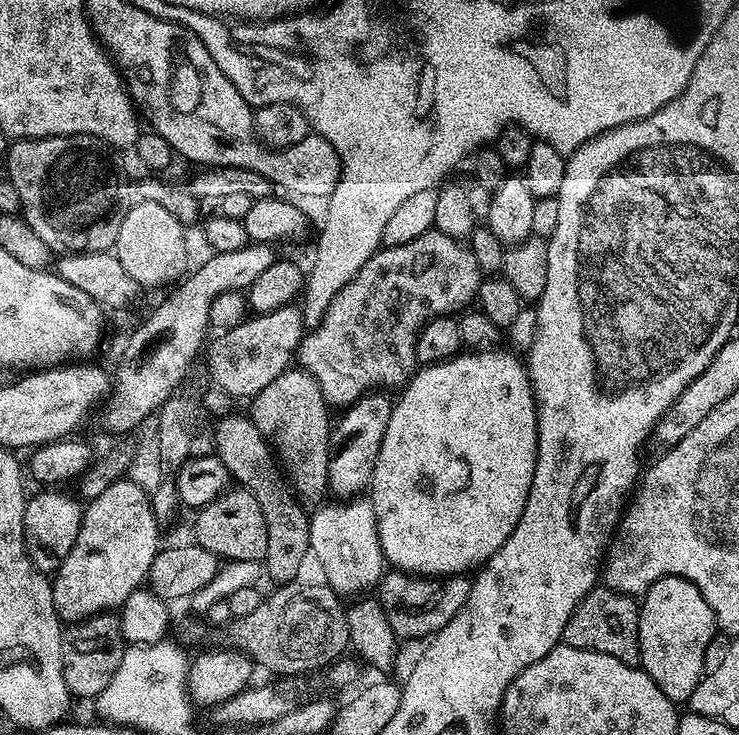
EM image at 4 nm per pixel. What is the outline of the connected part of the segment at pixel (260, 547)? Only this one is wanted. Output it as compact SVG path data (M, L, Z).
M232 486L220 493L217 500L210 501L205 508L195 513L196 521L192 524L192 532L195 543L204 547L210 554L219 557L221 561L231 562L233 560L259 560L265 559L267 550L267 530L262 509L258 506L258 500L250 490L241 486Z

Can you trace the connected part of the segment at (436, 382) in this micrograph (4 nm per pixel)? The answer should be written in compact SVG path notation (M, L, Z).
M515 351L468 352L457 354L441 364L421 367L407 384L403 385L399 398L392 405L389 424L382 438L381 450L373 467L370 483L370 501L377 515L377 530L385 561L393 569L410 572L418 576L454 576L467 573L467 568L475 569L502 547L506 538L518 526L526 498L536 469L536 394L532 390L532 380L528 376L525 361Z

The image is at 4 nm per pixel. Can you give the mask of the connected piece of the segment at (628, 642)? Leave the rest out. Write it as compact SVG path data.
M597 586L588 593L588 597L580 601L580 605L572 611L572 617L564 627L563 643L571 648L590 650L598 654L610 654L610 658L618 658L618 662L626 662L633 666L640 662L640 610L637 601L631 596L624 596L613 588Z

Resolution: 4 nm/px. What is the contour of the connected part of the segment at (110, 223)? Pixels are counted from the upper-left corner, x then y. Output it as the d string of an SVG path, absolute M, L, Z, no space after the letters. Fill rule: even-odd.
M44 136L40 140L16 138L9 143L7 179L12 181L22 209L23 220L42 242L56 254L107 252L115 249L122 218L134 203L132 188L118 165L112 161L108 145L93 136Z

